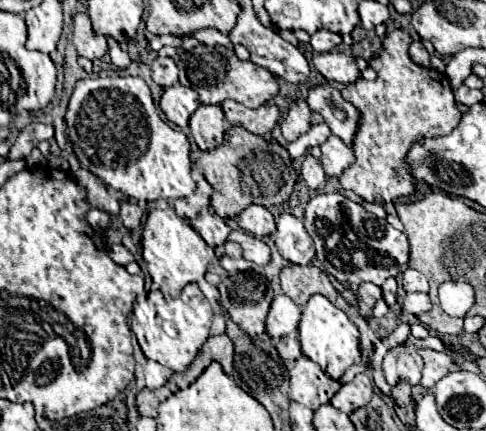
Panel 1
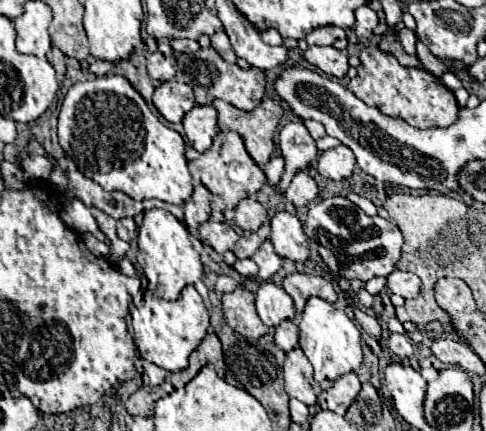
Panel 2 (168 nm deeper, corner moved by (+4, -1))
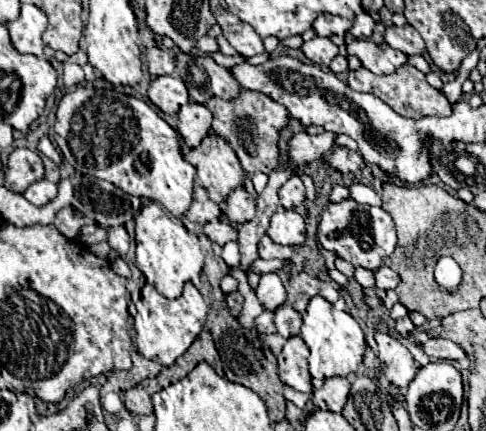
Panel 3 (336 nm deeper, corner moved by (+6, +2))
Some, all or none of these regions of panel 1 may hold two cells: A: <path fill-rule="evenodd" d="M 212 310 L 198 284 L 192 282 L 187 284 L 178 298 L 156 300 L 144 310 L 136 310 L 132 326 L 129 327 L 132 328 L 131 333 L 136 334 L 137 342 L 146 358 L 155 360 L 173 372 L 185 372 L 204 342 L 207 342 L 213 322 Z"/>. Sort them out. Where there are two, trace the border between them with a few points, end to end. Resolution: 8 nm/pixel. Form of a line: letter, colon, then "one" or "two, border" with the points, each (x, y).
A: one

